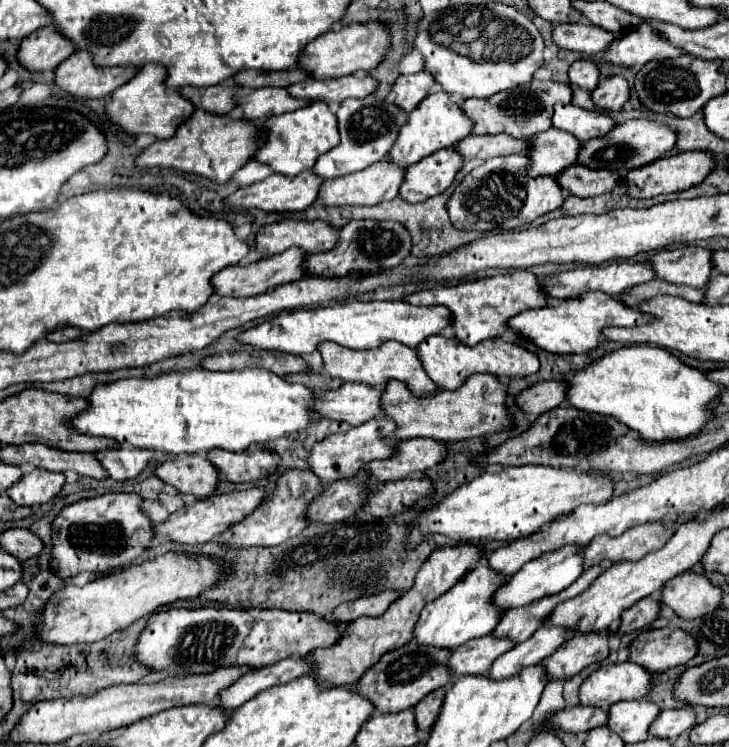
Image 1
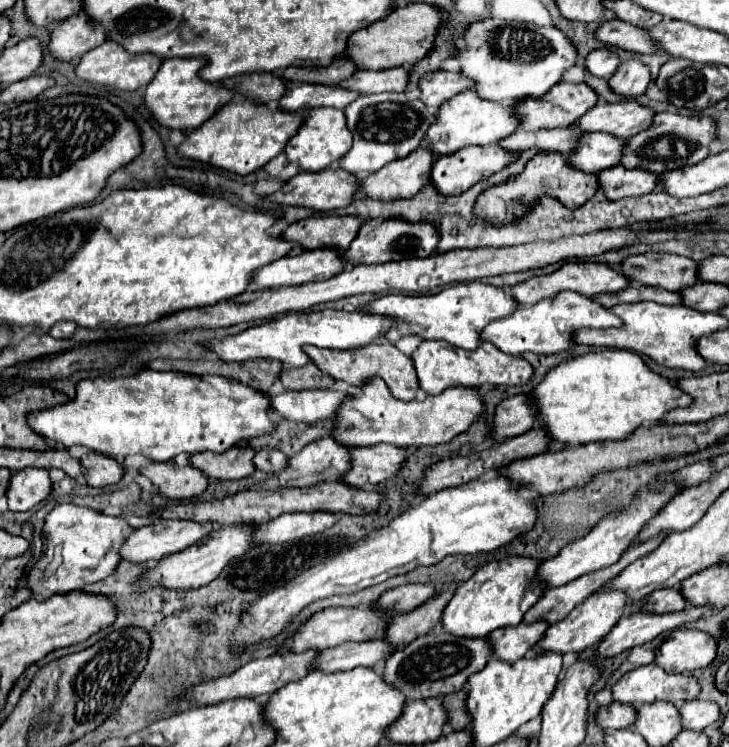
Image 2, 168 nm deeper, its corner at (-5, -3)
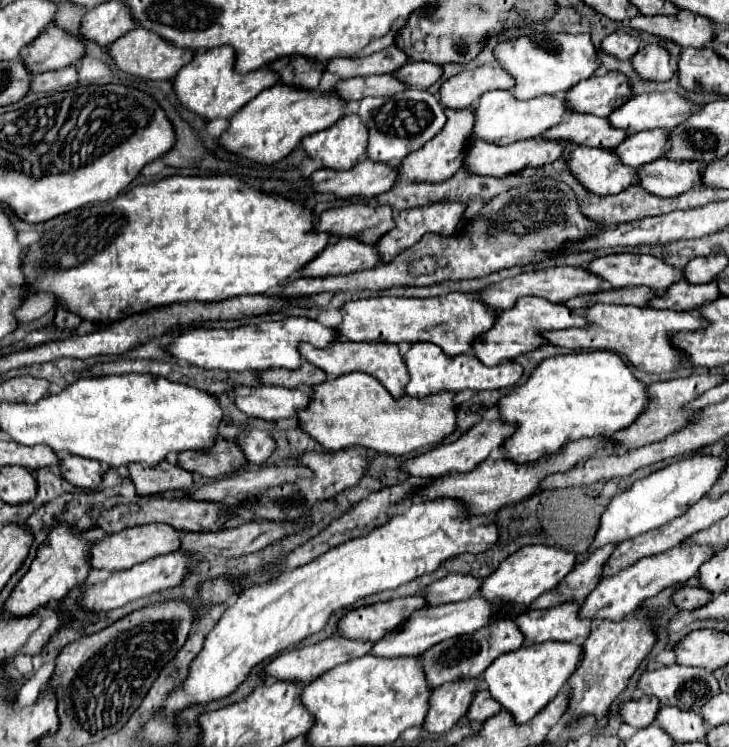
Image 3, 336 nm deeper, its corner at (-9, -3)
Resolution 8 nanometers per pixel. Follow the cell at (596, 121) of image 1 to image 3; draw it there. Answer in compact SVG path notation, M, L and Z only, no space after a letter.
M672 91L644 93L632 95L622 107L614 109L608 121L612 127L626 129L630 133L646 129L674 129L682 119L690 117L690 111L696 109L696 105Z

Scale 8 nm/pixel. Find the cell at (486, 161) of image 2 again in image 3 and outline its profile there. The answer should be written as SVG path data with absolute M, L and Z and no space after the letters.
M526 139L526 141L518 141L518 143L510 143L510 145L494 145L494 143L486 143L486 141L478 141L474 143L474 147L468 149L466 159L464 159L464 167L470 175L482 175L482 177L504 177L516 171L522 171L526 167L540 167L544 163L552 163L556 161L562 151L564 151L566 143L558 143L558 141L534 141L534 139Z

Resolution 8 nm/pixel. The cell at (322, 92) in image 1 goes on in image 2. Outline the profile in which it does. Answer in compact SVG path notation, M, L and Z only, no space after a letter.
M390 67L390 69L380 69L380 71L360 69L350 79L338 83L338 87L352 89L364 95L386 93L386 91L400 93L406 89L408 79L410 79L410 69L404 69L404 67Z

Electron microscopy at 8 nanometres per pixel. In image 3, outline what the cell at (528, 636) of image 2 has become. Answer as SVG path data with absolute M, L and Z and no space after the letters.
M562 603L550 609L540 611L526 611L516 619L520 633L524 635L526 643L546 643L546 641L572 641L576 637L586 639L590 633L590 621L578 619L578 605L576 603Z

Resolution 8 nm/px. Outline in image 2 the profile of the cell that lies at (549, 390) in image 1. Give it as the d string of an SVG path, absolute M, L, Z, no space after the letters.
M528 395L508 397L498 403L494 413L494 427L488 433L494 441L504 441L508 437L518 437L530 431L536 423L536 409L530 407Z

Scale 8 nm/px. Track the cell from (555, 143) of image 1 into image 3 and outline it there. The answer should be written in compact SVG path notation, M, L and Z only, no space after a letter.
M662 129L640 131L640 133L628 135L612 151L616 153L616 157L622 163L626 163L628 167L634 167L636 169L636 167L640 167L644 163L650 163L650 161L660 159L666 143L668 143L668 135Z

